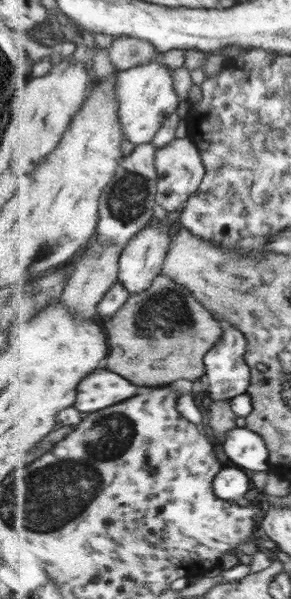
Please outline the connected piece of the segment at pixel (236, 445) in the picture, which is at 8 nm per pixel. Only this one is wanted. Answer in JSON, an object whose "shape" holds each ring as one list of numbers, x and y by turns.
{"shape":[[246,426,230,430,223,438,222,446,231,465,257,472,272,470,266,440]]}

